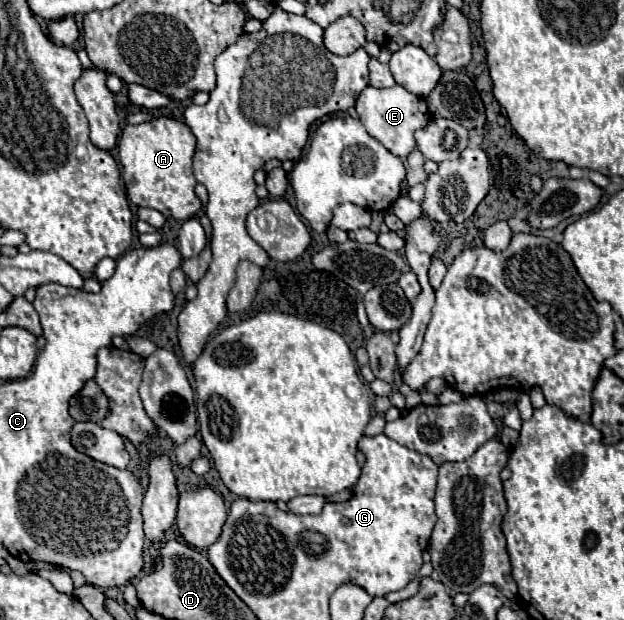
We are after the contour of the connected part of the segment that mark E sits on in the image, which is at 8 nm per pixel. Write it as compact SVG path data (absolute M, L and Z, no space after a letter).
M394 85L390 89L376 89L376 87L366 87L358 101L356 101L356 113L360 117L360 123L366 127L366 131L378 141L382 143L392 155L400 157L402 161L406 161L406 157L412 153L412 149L416 147L414 141L414 133L422 127L428 125L428 107L426 101L422 97L416 97L412 93L408 93L404 87Z

